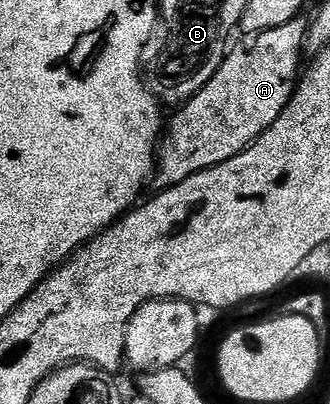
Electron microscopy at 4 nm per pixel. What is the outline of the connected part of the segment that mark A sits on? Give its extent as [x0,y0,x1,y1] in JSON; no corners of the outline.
[156,17,310,188]

